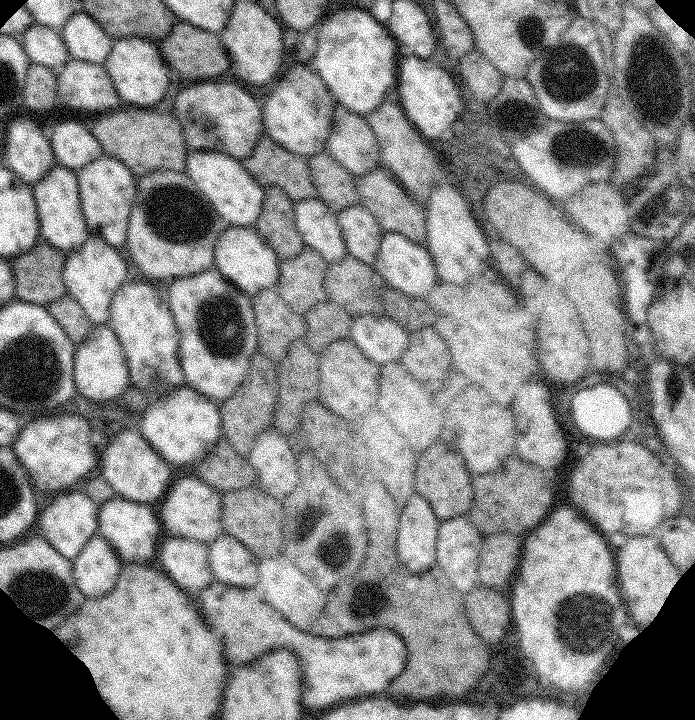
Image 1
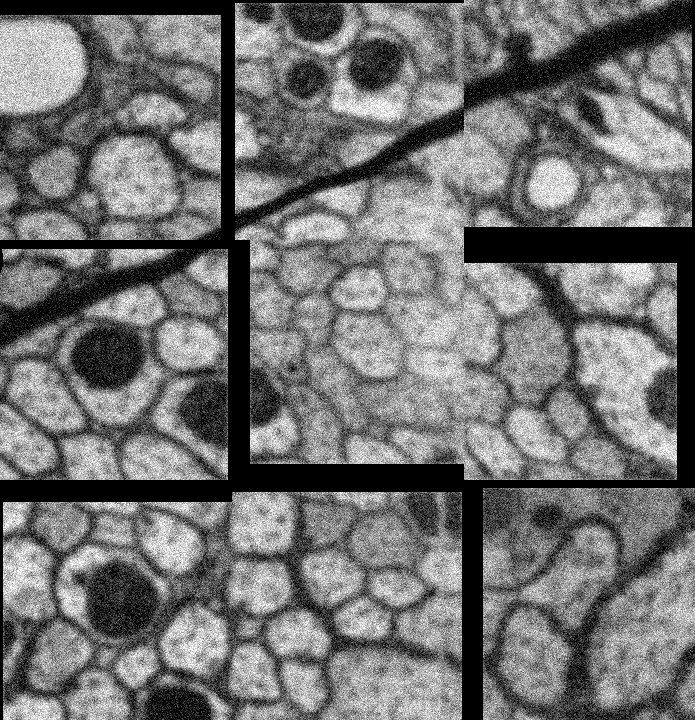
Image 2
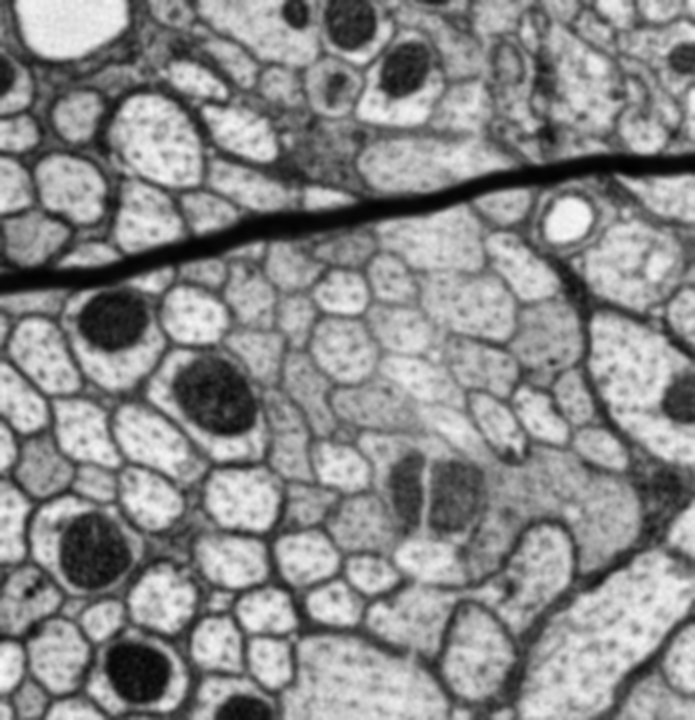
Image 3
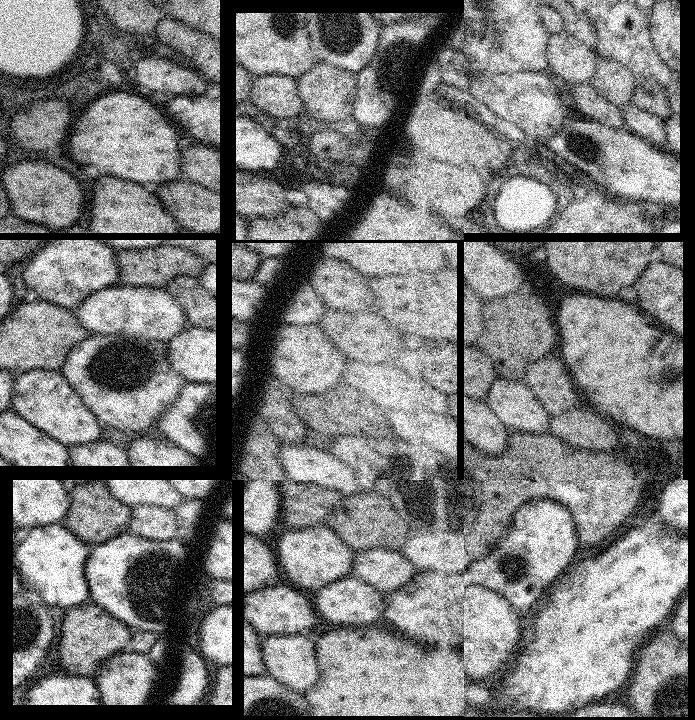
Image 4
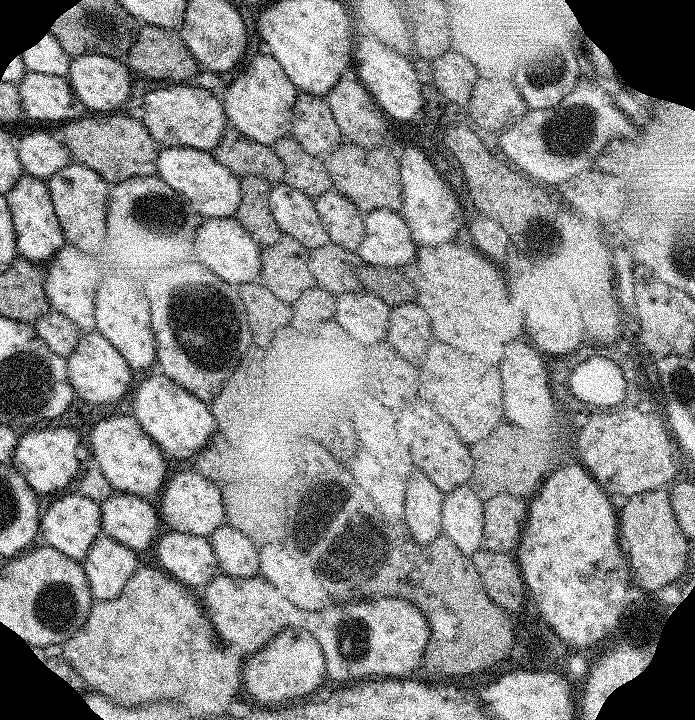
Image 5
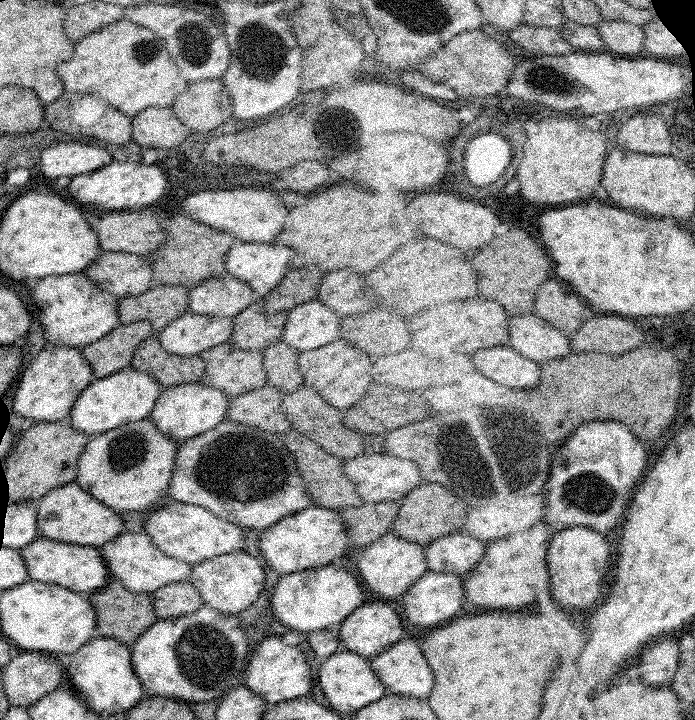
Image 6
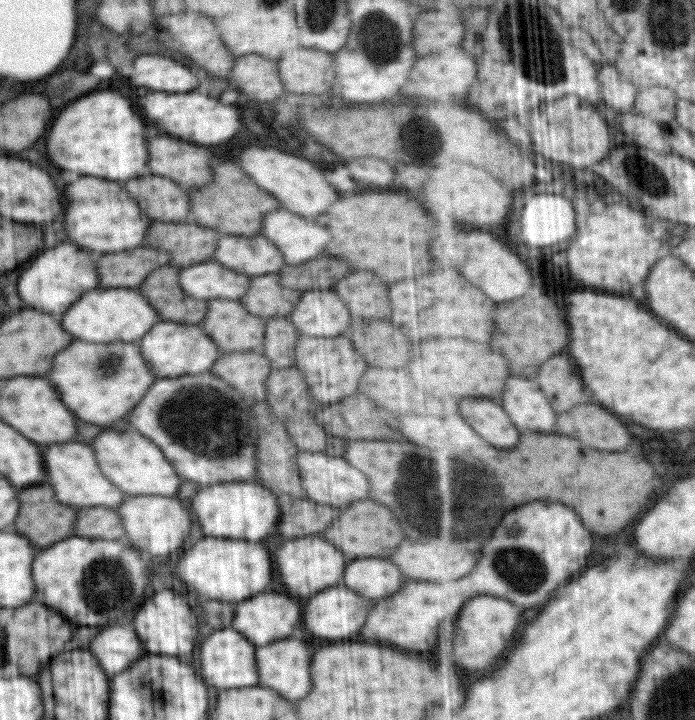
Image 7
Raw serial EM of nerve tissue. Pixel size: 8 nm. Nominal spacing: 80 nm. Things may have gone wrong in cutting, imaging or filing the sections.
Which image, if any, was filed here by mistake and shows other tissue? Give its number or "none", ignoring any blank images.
none

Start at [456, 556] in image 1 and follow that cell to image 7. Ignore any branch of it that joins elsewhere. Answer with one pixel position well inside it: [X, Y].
[524, 400]

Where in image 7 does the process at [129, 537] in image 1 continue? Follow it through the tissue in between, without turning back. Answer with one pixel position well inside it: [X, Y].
[262, 619]

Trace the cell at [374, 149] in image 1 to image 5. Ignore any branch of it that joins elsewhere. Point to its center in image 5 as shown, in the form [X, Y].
[314, 130]

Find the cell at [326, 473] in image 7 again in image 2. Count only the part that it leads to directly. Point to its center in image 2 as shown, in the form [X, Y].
[372, 458]

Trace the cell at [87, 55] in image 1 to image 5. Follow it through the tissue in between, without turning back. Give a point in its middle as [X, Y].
[40, 53]

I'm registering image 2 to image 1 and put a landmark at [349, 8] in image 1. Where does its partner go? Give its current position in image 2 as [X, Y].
[101, 146]

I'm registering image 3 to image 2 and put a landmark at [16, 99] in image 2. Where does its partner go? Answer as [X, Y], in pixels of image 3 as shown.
[55, 42]

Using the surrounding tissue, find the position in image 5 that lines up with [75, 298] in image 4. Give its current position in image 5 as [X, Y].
[172, 143]

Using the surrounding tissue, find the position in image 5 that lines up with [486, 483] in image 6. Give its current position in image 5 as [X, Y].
[309, 541]

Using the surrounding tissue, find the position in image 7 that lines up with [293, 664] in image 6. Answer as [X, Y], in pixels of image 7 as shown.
[188, 625]

